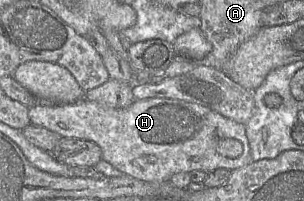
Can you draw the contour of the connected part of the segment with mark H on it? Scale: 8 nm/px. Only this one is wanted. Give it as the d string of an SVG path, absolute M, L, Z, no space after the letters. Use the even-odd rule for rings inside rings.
M83 98L75 103L64 105L38 103L28 111L30 122L34 126L56 132L62 138L83 139L95 143L101 149L103 160L124 175L141 181L168 181L176 173L190 173L196 170L206 173L216 169L233 171L252 162L245 125L196 103L170 98L150 98L134 100L124 109L113 109ZM227 138L236 139L242 144L243 151L239 157L231 159L218 153L218 141Z

